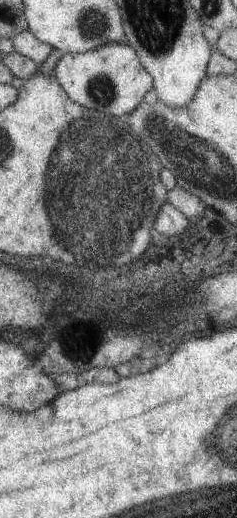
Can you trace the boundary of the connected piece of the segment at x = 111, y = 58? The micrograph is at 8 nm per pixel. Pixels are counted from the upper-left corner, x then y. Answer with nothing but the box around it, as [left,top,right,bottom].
[54,42,153,114]

